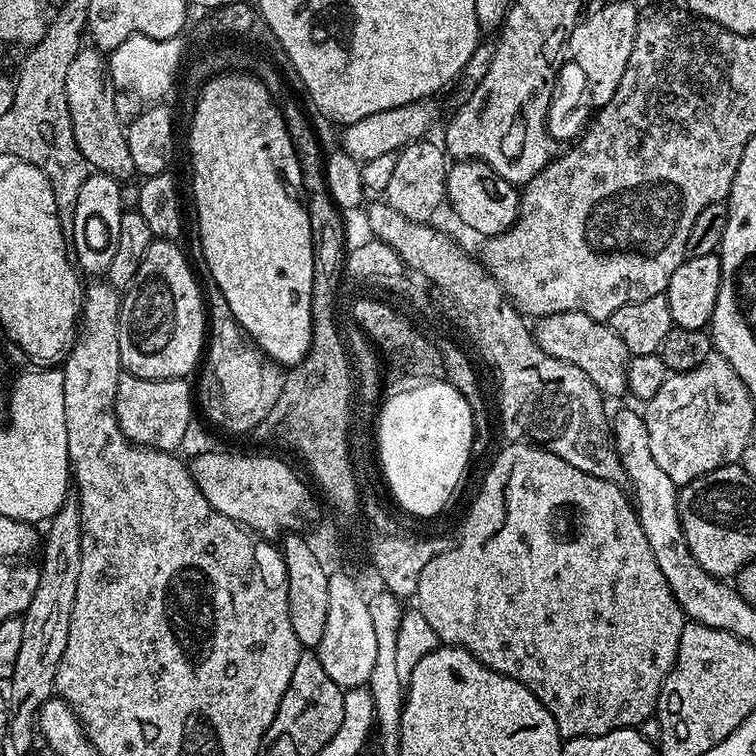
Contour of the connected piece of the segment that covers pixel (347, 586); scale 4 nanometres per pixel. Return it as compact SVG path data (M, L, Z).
M347 571L330 574L327 593L326 626L322 640L314 649L316 656L330 681L341 690L367 685L377 655L377 638L374 635L373 619L370 618L368 599L358 592L355 578Z

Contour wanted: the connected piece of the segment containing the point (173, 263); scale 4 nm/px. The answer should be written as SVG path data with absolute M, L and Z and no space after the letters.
M153 239L152 244L146 250L146 254L142 254L142 266L138 266L138 274L134 274L131 284L128 285L126 291L123 293L122 299L120 301L120 313L118 314L118 354L120 355L120 367L129 376L137 376L138 378L146 378L147 380L178 380L187 377L189 374L187 372L195 373L197 371L198 365L202 360L202 353L205 351L206 347L206 300L202 295L202 290L200 294L200 288L196 285L196 276L192 273L192 268L188 265L188 260L184 257L184 252L180 249L181 245L179 243L173 242L171 240L158 240Z

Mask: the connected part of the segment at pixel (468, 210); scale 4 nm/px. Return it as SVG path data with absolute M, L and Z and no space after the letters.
M456 160L448 170L447 207L452 207L452 212L472 232L477 232L480 238L502 234L516 220L520 212L520 192L517 185L512 184L498 170L494 170L481 160Z

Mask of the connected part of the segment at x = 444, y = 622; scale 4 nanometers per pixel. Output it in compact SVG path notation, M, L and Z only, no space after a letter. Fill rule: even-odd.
M512 442L507 446L509 448L495 453L496 461L485 474L480 493L469 506L468 517L460 528L460 541L422 566L422 578L418 578L418 590L414 597L415 607L430 622L441 645L464 648L490 670L506 678L514 678L514 682L522 682L522 686L526 686L526 690L530 690L530 694L534 694L534 698L538 698L546 710L550 710L565 741L579 736L601 736L619 728L636 728L654 715L664 679L676 666L678 642L686 623L684 611L678 606L662 570L658 570L658 562L654 562L654 550L650 550L650 542L646 542L646 534L640 519L636 517L633 501L621 485L606 482L594 474L586 474L586 470L570 466L570 462L558 458L558 454L546 448L528 442Z

